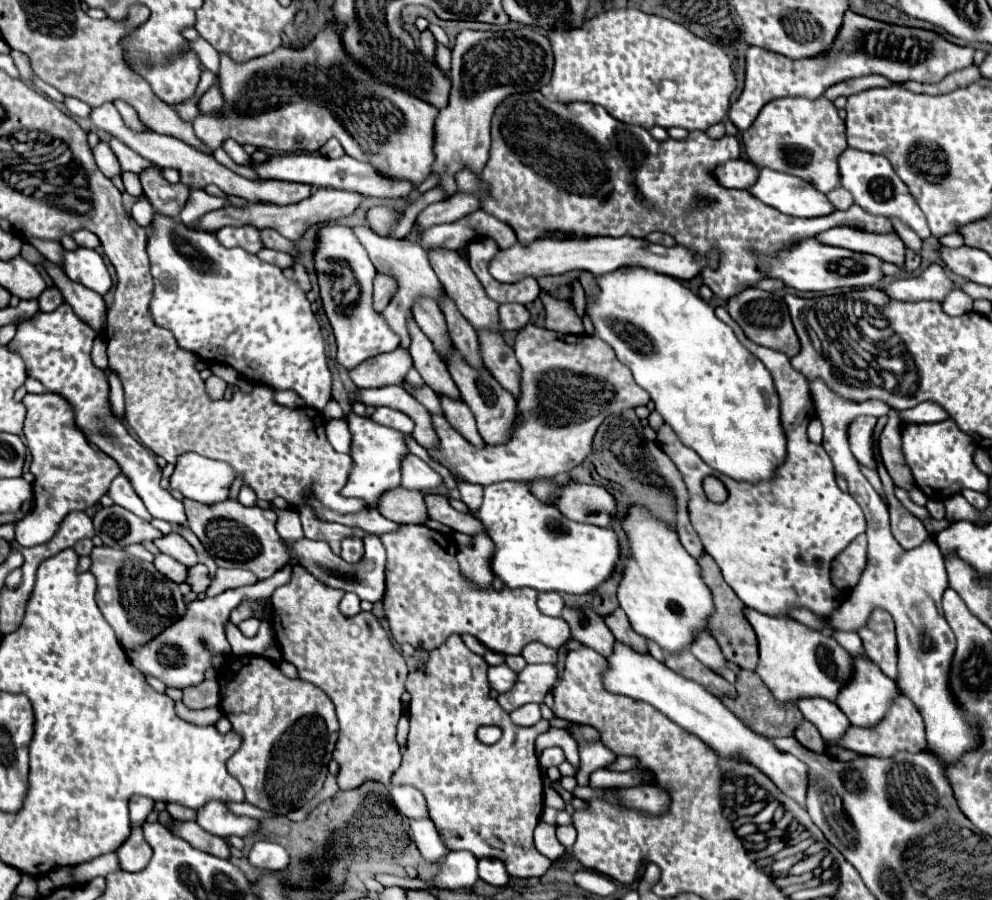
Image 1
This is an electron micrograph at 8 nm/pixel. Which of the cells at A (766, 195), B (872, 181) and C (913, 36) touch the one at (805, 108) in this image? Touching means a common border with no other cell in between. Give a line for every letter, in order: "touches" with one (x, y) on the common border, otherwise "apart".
A: touches (795, 176)
B: touches (838, 166)
C: touches (780, 98)

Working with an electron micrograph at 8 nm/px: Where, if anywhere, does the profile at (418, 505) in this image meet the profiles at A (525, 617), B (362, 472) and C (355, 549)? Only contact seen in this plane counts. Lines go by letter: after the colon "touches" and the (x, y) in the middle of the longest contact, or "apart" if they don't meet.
A: touches (411, 523)
B: touches (386, 492)
C: apart

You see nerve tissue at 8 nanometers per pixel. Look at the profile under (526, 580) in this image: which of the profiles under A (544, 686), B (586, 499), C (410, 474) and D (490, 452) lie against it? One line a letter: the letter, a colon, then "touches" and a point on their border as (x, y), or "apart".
A: apart
B: touches (576, 520)
C: apart
D: touches (505, 480)

